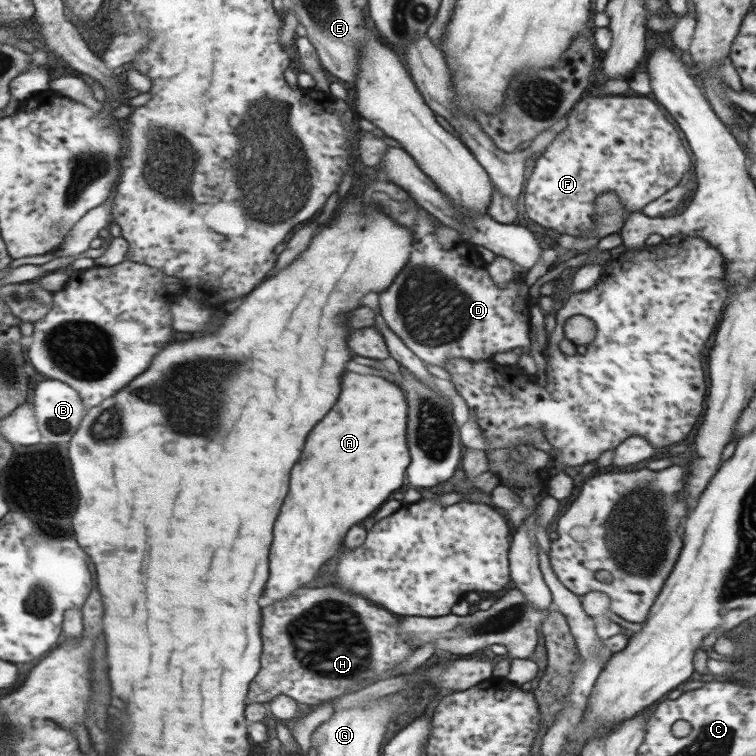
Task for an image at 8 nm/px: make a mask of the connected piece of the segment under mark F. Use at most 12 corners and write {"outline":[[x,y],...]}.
{"outline":[[584,98],[526,181],[530,220],[590,234],[626,216],[692,158],[662,108]]}

